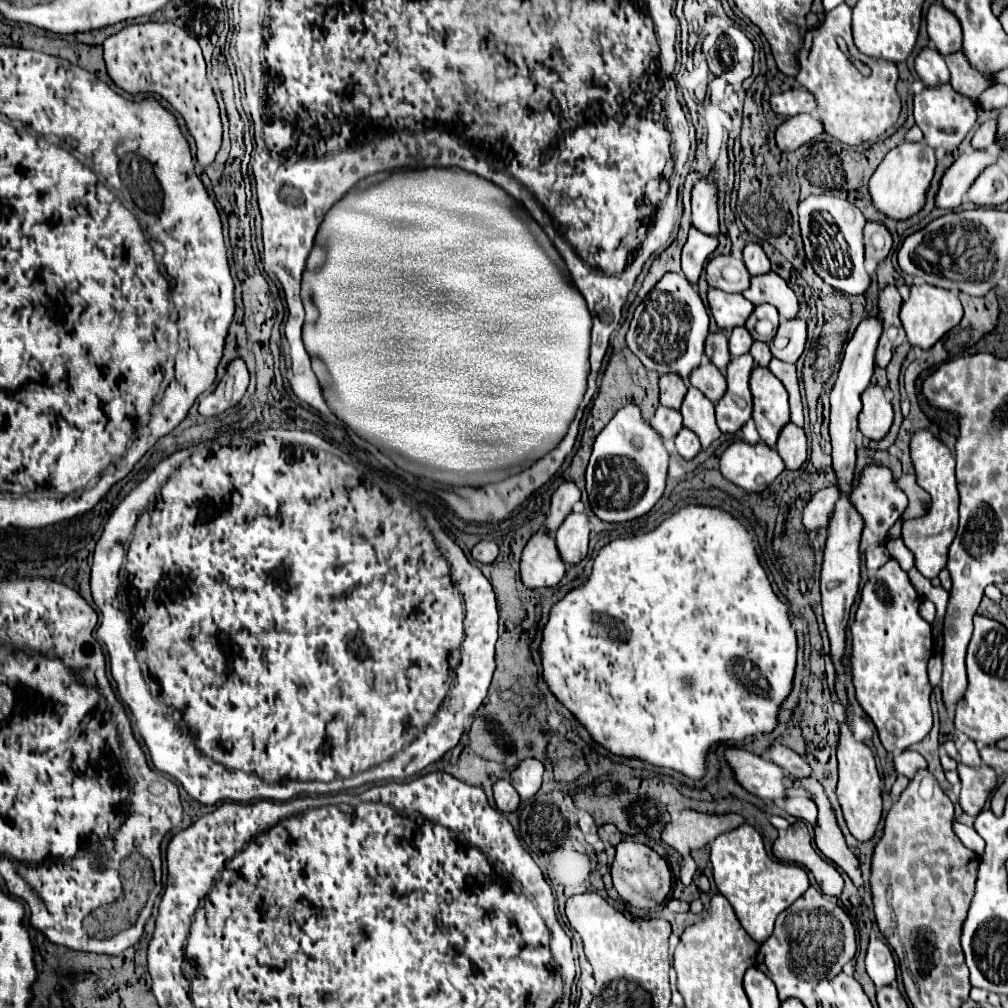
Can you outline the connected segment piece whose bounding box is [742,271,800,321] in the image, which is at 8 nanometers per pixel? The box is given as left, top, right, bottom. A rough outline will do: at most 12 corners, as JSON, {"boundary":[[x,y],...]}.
{"boundary":[[774,271],[752,277],[742,295],[774,305],[782,319],[798,317],[794,291]]}

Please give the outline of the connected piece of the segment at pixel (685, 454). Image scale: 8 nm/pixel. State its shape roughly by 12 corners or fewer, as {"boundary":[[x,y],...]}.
{"boundary":[[688,429],[676,435],[676,451],[682,459],[700,453],[700,441]]}

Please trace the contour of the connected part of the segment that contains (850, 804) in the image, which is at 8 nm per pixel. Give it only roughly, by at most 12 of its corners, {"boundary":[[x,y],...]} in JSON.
{"boundary":[[840,731],[836,793],[858,841],[882,817],[872,751]]}

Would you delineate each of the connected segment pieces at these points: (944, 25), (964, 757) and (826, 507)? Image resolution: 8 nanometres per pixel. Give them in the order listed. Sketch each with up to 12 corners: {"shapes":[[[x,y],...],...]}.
{"shapes":[[[936,1],[928,11],[930,41],[940,55],[962,49],[960,23]],[[970,739],[960,745],[960,761],[978,767],[982,763],[976,743]],[[838,485],[816,491],[802,509],[808,533],[828,533]]]}

